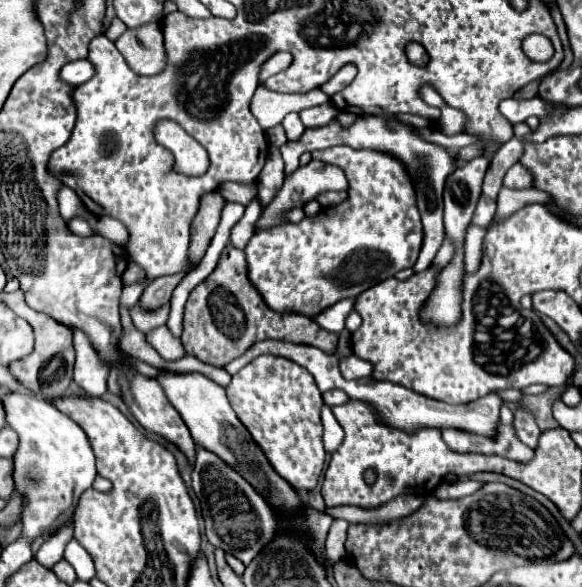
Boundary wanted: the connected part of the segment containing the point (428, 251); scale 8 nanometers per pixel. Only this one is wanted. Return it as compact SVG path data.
M361 115L357 117L355 125L351 125L349 129L343 129L335 119L325 125L325 127L317 127L317 129L305 129L305 133L297 139L297 141L287 141L283 147L281 147L281 155L283 155L283 161L285 161L285 175L293 173L299 165L299 157L305 153L305 151L315 151L315 149L327 149L327 147L333 147L333 145L349 145L353 149L379 149L379 151L385 151L385 153L391 153L393 157L397 157L399 161L405 163L411 179L413 179L413 185L415 185L415 193L417 193L417 207L419 207L419 213L421 213L421 221L423 221L423 247L421 247L421 253L419 253L419 259L417 263L413 265L413 271L419 273L419 271L425 271L435 253L439 251L443 239L445 239L445 233L443 233L443 185L445 185L445 177L449 173L455 171L457 163L453 159L453 155L449 155L443 147L439 145L433 145L433 143L427 143L423 139L419 139L407 125L403 123L395 123L391 121L389 125L381 119L381 117L375 117L375 115Z

